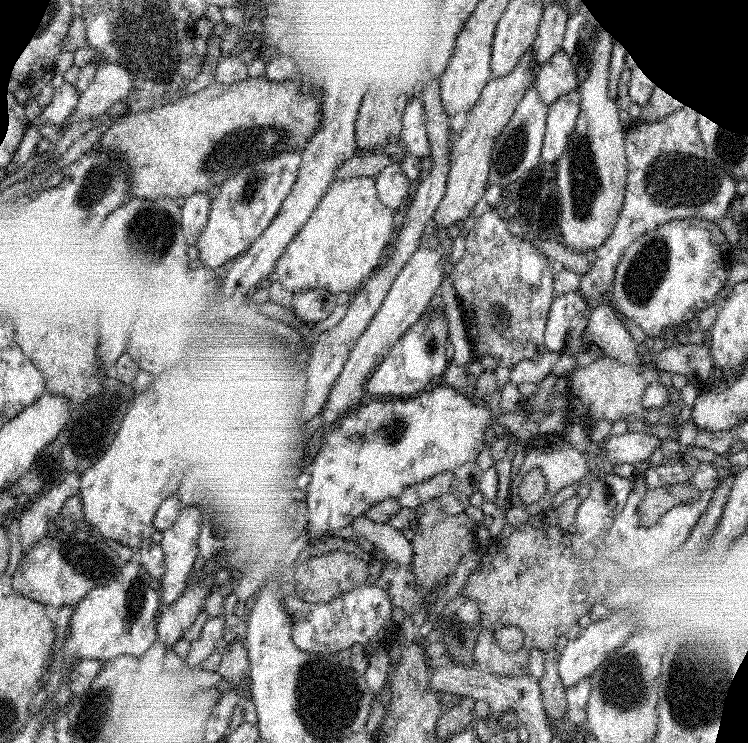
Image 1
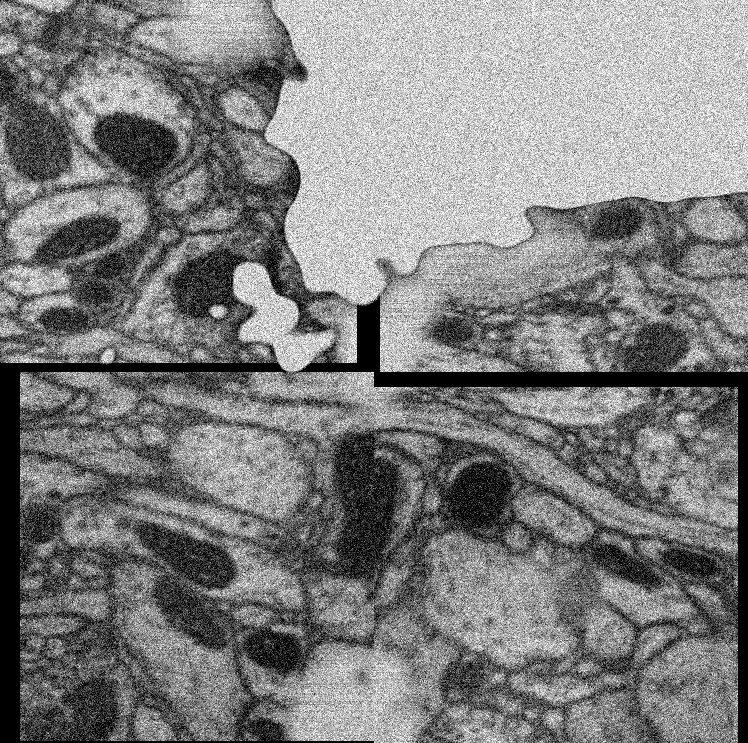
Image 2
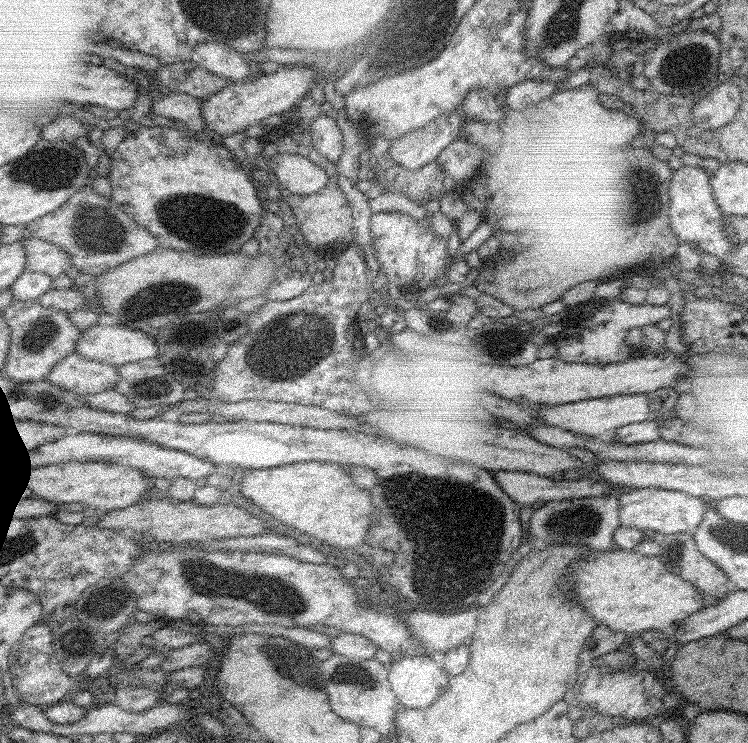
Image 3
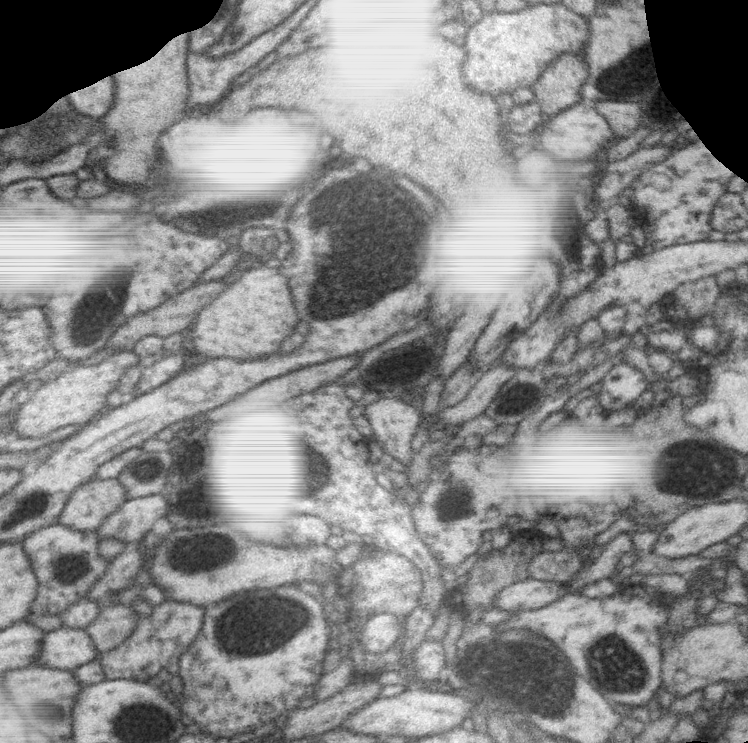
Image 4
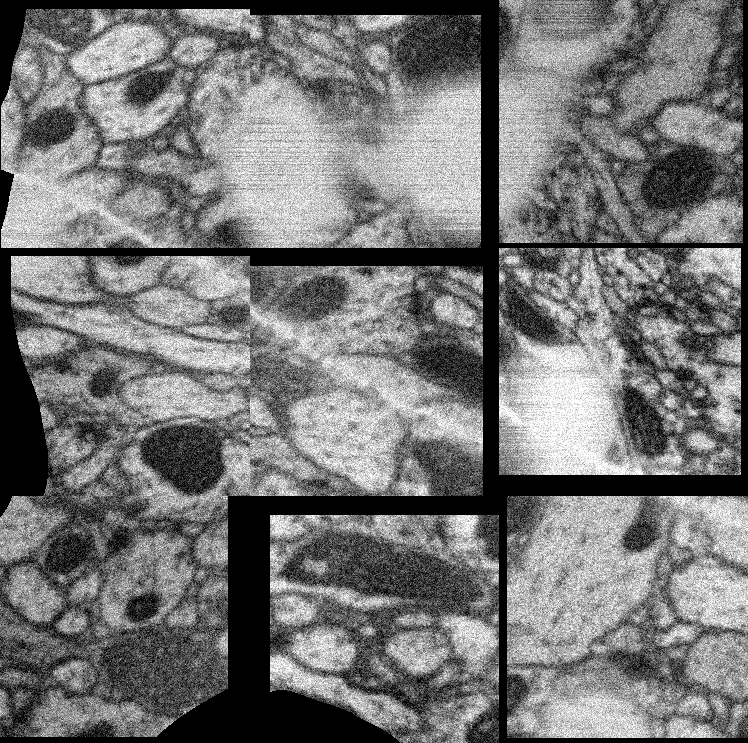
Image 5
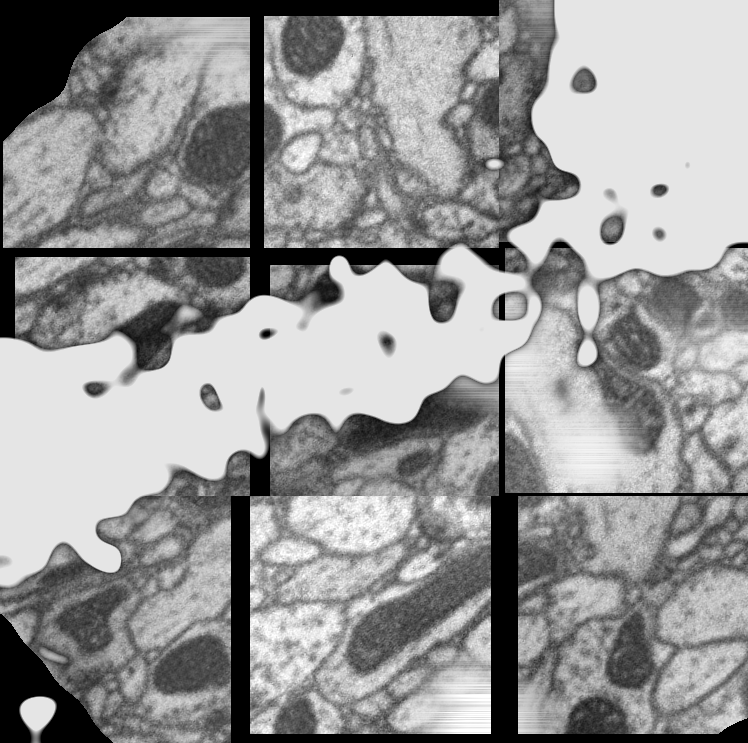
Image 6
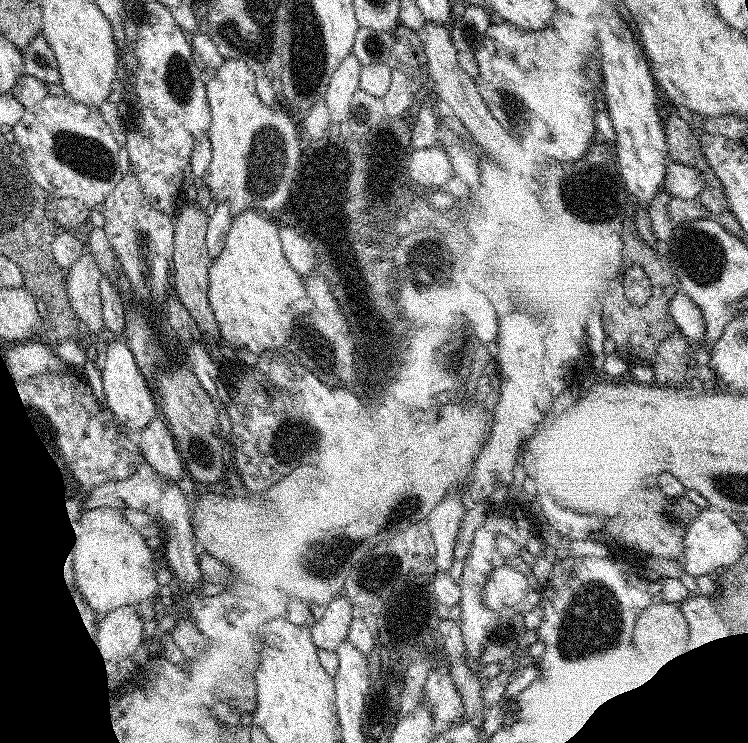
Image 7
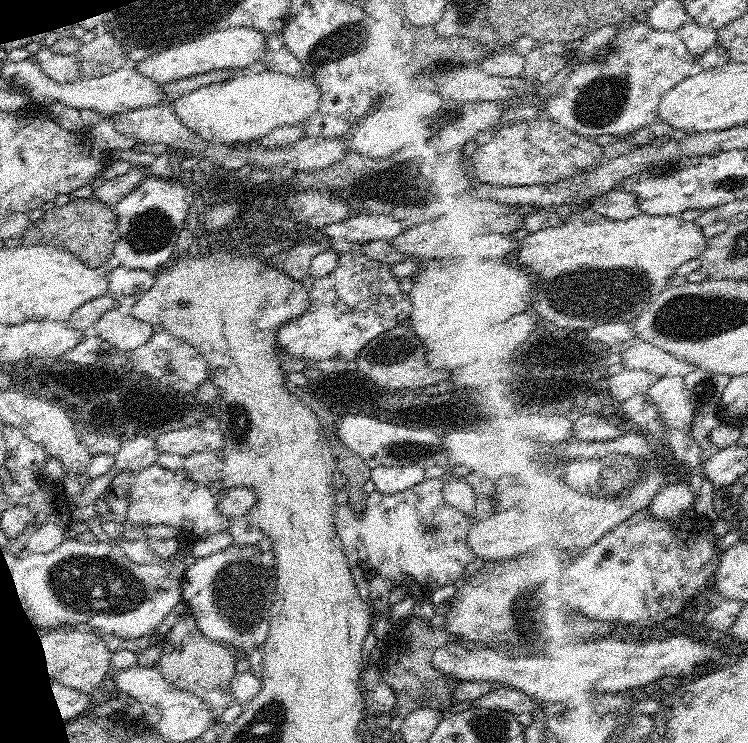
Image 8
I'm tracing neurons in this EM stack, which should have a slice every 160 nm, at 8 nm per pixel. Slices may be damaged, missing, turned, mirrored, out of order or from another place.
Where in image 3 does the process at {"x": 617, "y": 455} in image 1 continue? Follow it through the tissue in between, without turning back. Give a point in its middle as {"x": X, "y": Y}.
{"x": 327, "y": 139}

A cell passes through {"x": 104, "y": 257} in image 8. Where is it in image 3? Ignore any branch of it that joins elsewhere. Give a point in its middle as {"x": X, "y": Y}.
{"x": 719, "y": 672}

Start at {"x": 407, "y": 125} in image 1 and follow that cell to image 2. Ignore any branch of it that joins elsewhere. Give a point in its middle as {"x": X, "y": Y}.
{"x": 113, "y": 399}

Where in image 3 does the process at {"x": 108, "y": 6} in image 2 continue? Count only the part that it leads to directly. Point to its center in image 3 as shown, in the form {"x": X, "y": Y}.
{"x": 186, "y": 109}

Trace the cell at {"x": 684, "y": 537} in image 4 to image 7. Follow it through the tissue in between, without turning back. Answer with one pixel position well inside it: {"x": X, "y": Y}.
{"x": 715, "y": 542}

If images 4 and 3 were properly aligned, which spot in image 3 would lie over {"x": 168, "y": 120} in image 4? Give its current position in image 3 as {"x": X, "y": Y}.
{"x": 332, "y": 717}

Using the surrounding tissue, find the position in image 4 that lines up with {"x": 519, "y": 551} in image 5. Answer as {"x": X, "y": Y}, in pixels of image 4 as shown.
{"x": 375, "y": 162}

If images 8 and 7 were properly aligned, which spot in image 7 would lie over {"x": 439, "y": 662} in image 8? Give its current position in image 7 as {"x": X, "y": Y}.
{"x": 642, "y": 300}

